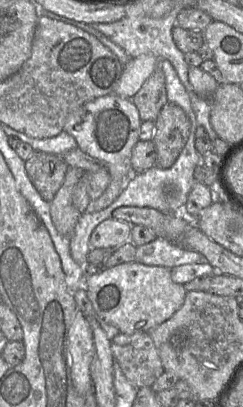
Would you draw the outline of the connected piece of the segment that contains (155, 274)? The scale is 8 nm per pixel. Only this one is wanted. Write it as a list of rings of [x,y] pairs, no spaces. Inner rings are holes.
[[[136,261],[119,264],[90,275],[87,277],[86,283],[87,297],[91,301],[96,315],[126,335],[148,333],[169,320],[181,308],[187,294],[183,285],[173,282],[169,268],[148,266]]]

